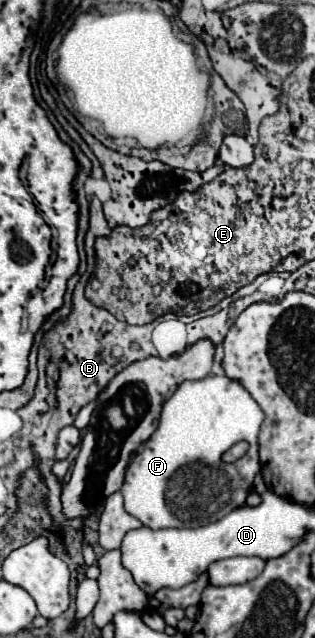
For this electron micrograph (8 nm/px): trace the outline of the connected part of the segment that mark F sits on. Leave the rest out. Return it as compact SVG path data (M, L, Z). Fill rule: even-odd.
M207 376L195 382L183 382L177 392L163 404L159 426L145 442L143 450L131 460L121 494L125 498L125 512L141 520L143 526L159 528L199 528L221 520L231 510L245 504L255 474L261 470L257 454L257 434L263 422L263 410L251 398L251 394L225 376ZM237 442L249 442L249 450L233 464L221 460L221 456Z

